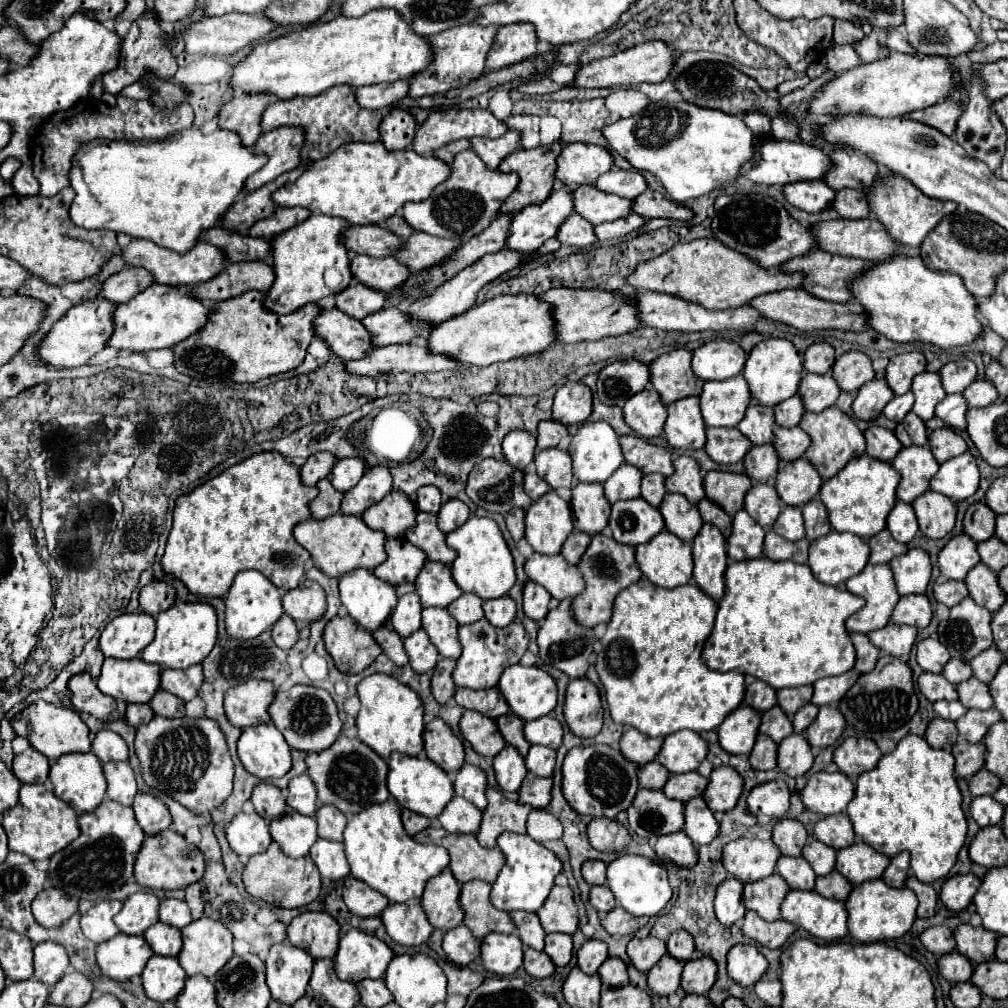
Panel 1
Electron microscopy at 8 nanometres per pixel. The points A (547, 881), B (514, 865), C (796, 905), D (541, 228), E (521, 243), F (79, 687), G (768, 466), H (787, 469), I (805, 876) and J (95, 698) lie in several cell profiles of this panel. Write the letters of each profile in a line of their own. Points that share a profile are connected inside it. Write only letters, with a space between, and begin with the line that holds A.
A B
C
D E
F J
G
H
I

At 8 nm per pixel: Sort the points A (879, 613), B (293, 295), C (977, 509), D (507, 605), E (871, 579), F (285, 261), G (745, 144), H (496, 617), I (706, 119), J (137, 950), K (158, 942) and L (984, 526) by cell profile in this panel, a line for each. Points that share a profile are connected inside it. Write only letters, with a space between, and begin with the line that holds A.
A E
B F
C L
D H
G I
J
K

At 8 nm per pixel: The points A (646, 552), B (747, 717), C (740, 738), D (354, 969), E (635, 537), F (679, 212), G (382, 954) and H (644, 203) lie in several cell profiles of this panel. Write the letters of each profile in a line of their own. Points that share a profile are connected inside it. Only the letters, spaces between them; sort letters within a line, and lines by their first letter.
A
B C
D G
E
F H

